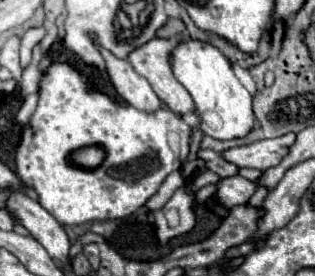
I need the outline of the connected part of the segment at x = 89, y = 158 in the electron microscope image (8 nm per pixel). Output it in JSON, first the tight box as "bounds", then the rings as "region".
{"bounds":[72,146,104,168],"region":[[[98,146],[82,148],[82,150],[72,154],[72,162],[82,166],[82,168],[96,168],[96,166],[100,166],[102,158],[104,158],[104,150],[98,148]]]}

